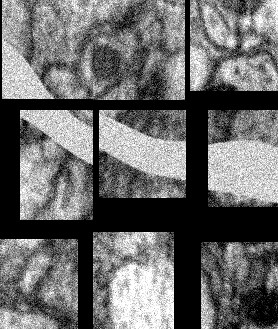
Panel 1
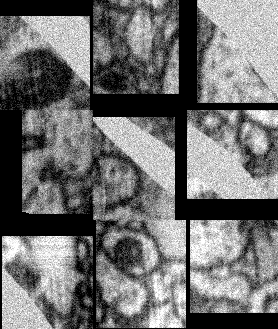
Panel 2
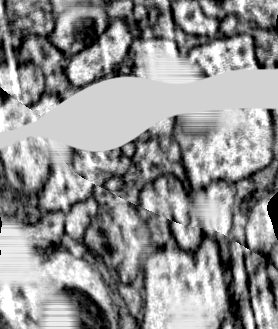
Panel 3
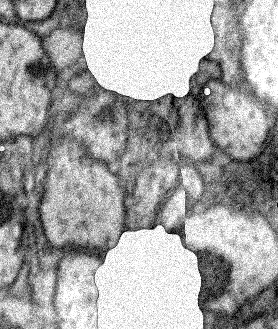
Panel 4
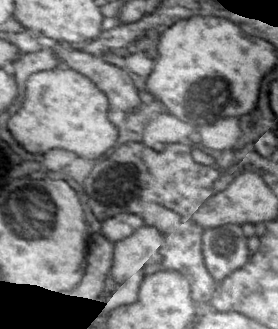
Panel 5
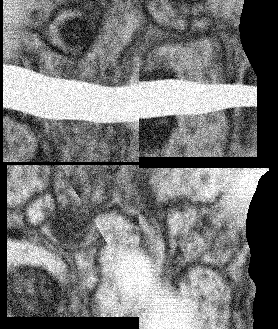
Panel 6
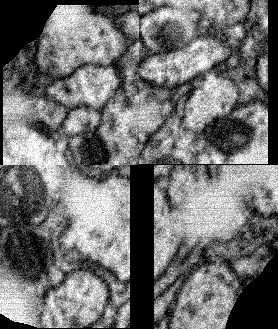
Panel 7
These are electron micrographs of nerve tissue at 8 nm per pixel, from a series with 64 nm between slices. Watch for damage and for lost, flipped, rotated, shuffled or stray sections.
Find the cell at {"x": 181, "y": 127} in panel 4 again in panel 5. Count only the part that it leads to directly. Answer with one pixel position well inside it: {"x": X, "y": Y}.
{"x": 141, "y": 252}

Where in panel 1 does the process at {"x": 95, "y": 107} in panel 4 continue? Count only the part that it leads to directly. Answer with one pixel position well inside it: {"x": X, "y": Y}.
{"x": 133, "y": 237}

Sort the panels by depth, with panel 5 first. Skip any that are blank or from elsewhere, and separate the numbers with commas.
5, 6, 7, 3, 2, 1, 4

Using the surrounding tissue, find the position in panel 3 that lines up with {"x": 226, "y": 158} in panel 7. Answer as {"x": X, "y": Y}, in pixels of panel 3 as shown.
{"x": 204, "y": 142}

